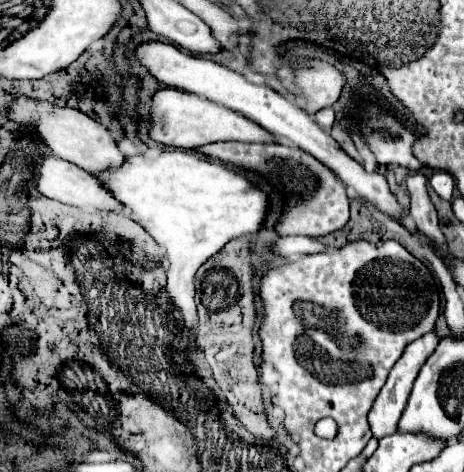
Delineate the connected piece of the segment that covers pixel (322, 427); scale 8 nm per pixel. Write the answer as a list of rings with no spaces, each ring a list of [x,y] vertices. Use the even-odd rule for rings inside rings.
[[[326,417],[326,419],[320,419],[316,423],[316,435],[320,437],[334,437],[336,435],[336,421]]]

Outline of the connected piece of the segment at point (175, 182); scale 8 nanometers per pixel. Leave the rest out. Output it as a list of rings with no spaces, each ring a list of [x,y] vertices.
[[[182,149],[164,151],[160,155],[126,157],[120,167],[112,167],[112,171],[96,171],[92,175],[96,175],[96,179],[100,179],[112,195],[116,195],[118,203],[124,203],[136,223],[144,227],[160,247],[166,249],[170,261],[166,295],[170,305],[180,313],[184,329],[190,337],[190,343],[176,351],[176,355],[180,355],[182,361],[190,361],[190,355],[198,351],[194,273],[204,259],[220,251],[224,243],[260,229],[266,215],[268,197],[250,185],[244,175],[228,169],[224,163],[208,161]]]

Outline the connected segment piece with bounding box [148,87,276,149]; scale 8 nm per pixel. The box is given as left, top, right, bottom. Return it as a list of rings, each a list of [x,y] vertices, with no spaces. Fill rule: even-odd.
[[[160,89],[150,99],[150,139],[168,145],[194,149],[198,145],[216,143],[216,141],[254,141],[254,143],[270,143],[276,141],[268,131],[264,131],[258,123],[238,115],[236,111],[228,111],[208,99],[192,95],[180,89]]]

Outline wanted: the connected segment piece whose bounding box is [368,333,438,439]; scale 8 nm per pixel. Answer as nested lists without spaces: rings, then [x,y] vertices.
[[[426,333],[424,337],[412,341],[406,351],[402,353],[402,357],[398,359],[398,363],[392,367],[390,375],[388,375],[388,381],[386,385],[380,389],[380,395],[376,397],[370,413],[368,413],[368,421],[370,421],[370,429],[372,429],[372,435],[376,439],[382,439],[386,435],[392,435],[396,433],[396,423],[406,407],[406,401],[408,401],[408,395],[412,391],[412,383],[416,379],[416,371],[420,371],[420,367],[426,363],[428,355],[432,355],[432,351],[436,349],[436,343],[438,343],[438,337],[436,333]]]

